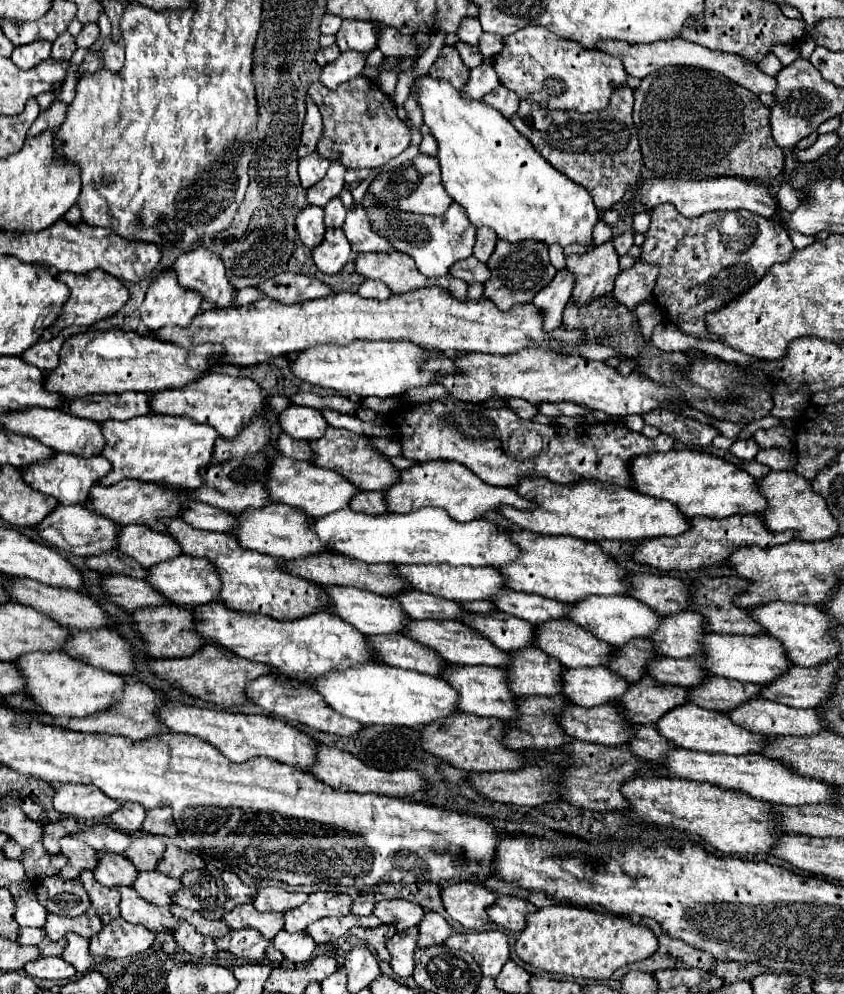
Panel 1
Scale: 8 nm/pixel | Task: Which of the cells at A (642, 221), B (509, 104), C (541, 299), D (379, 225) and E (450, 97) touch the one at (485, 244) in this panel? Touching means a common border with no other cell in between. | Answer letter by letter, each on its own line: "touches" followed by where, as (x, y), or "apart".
A: apart
B: apart
C: apart
D: touches (474, 242)
E: touches (491, 228)

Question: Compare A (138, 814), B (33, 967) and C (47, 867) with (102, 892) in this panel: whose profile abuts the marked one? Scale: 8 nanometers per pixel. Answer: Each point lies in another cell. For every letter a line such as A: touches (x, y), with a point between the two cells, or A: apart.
A: apart
B: apart
C: apart

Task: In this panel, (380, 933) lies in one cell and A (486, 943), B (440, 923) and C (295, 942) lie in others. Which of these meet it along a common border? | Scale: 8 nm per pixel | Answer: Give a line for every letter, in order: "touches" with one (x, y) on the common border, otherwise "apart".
A: apart
B: apart
C: apart

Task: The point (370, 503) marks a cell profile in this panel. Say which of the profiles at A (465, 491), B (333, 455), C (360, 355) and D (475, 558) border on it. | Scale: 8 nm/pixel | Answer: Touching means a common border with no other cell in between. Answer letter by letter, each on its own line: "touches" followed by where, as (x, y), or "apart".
A: touches (384, 500)
B: touches (370, 490)
C: apart
D: touches (366, 512)

